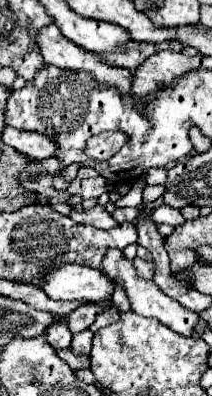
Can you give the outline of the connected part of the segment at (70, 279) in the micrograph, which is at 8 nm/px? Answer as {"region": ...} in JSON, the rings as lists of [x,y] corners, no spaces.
{"region":[[[63,265],[49,275],[43,291],[51,299],[109,301],[115,291],[115,283],[105,277],[101,269],[91,269],[85,265]]]}

